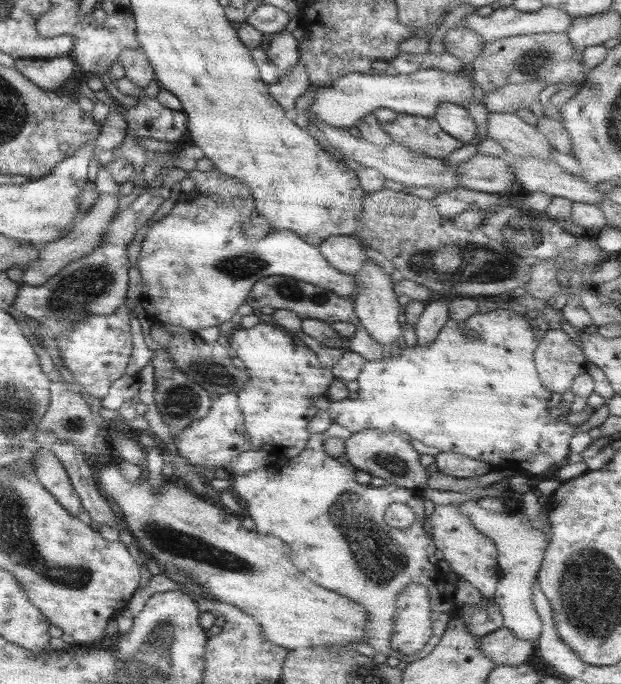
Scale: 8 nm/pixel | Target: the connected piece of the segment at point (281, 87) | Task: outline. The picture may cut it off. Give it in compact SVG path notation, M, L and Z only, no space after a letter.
M298 62L293 67L292 72L282 75L280 82L269 85L269 93L285 109L294 107L298 96L304 94L312 85L306 76L306 68L302 63Z

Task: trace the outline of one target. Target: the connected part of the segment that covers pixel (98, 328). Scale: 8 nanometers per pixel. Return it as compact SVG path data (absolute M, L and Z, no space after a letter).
M122 305L110 316L88 316L73 324L70 334L56 339L61 364L72 378L92 397L103 399L111 384L125 374L130 360L133 342L130 330L130 312Z

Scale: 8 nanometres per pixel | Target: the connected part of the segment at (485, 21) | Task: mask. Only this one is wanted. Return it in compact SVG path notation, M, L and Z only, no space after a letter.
M510 6L500 7L489 16L481 16L477 12L469 14L462 25L480 35L485 42L492 42L526 34L567 33L572 21L573 17L566 12L549 6L534 12L522 12Z

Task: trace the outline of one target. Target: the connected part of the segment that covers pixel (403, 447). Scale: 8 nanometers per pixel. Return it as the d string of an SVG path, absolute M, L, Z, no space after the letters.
M366 429L352 433L344 442L346 456L354 469L364 471L372 477L384 478L386 482L402 488L422 490L427 486L428 473L421 465L420 454L405 436Z

